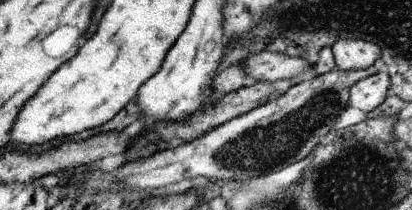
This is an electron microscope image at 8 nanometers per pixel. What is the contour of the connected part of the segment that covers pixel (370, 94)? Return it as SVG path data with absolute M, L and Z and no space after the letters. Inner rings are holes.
M380 70L374 76L356 82L350 88L348 106L354 106L366 114L384 102L388 88L390 88L390 76L384 70Z

